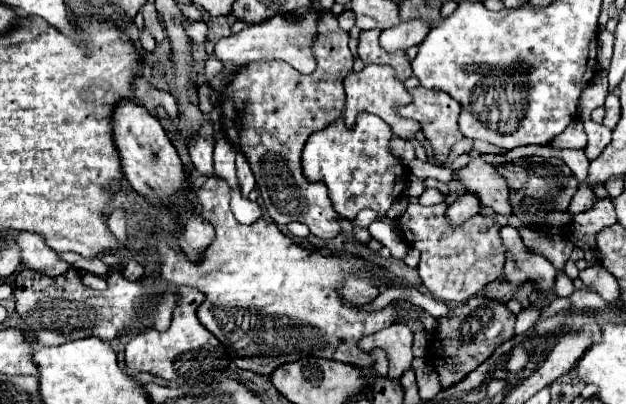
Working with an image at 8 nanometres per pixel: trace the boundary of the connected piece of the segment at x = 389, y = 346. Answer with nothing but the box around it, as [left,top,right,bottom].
[359,319,414,379]

